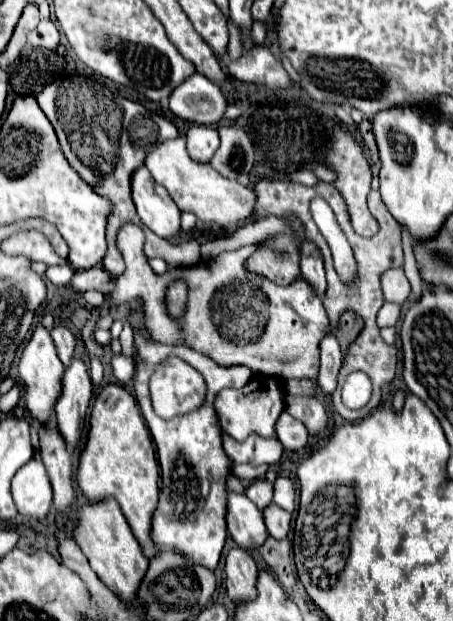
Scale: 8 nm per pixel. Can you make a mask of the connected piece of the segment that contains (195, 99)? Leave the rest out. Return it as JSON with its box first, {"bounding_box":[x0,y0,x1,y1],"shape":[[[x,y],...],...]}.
{"bounding_box":[169,74,227,126],"shape":[[[201,74],[185,78],[169,96],[169,108],[175,116],[205,126],[217,124],[225,112],[225,106],[227,100],[221,90],[217,90],[217,86]]]}

